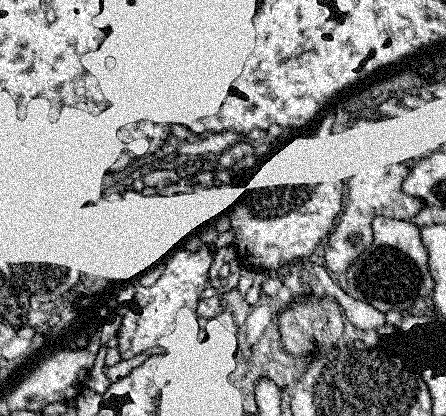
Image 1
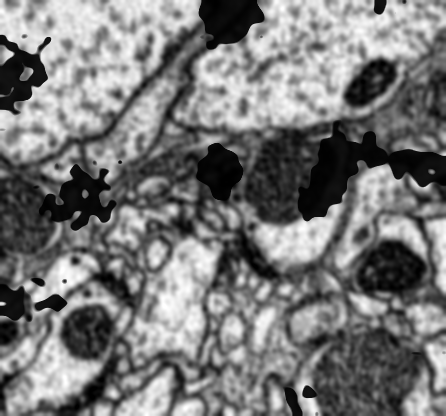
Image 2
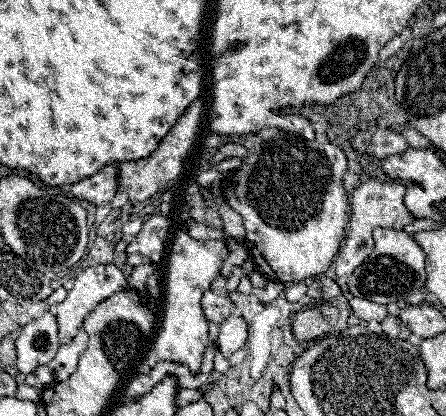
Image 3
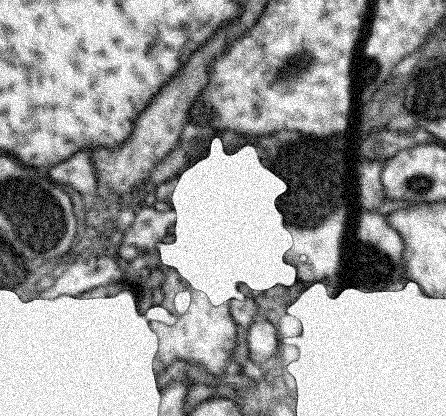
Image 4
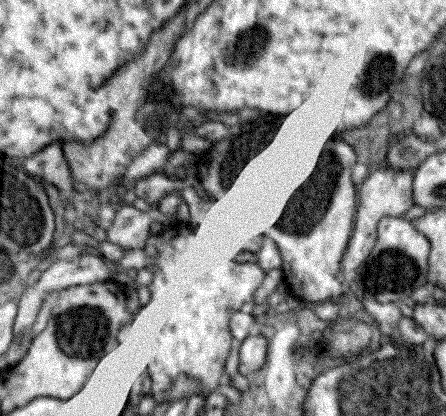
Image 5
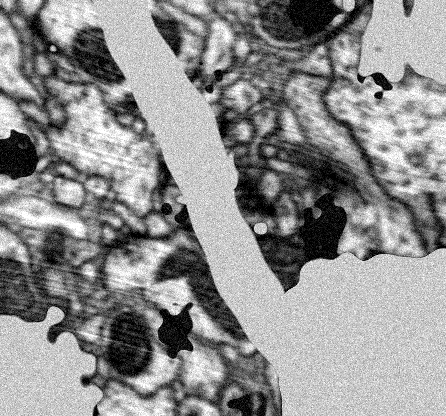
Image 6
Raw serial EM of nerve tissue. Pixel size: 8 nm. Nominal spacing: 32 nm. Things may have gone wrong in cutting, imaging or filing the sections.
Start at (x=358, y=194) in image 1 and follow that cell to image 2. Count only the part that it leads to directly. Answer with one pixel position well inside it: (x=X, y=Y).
(x=382, y=187)

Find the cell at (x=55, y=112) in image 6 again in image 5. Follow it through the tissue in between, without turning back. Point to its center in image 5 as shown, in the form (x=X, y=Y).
(x=183, y=387)

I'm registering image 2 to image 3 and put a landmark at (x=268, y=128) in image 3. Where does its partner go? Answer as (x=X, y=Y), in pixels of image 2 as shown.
(x=272, y=129)

